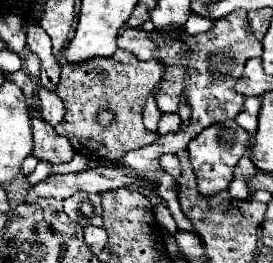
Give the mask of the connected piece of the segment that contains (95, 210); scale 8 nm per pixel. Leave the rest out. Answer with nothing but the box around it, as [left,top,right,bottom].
[64,193,104,227]

